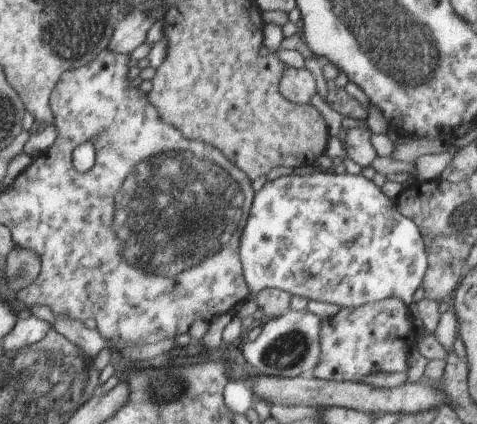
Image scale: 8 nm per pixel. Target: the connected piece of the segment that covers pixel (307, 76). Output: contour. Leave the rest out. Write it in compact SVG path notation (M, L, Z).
M289 67L284 70L280 78L280 94L283 94L293 103L309 104L312 96L316 94L316 80L309 69L305 67Z

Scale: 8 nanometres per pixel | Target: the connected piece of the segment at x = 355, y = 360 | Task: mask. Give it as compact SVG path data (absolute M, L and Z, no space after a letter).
M385 298L358 308L341 307L332 318L320 322L320 362L312 370L318 380L330 382L361 381L374 368L377 373L405 372L408 348L416 342L414 328L408 320L408 308L400 298Z

